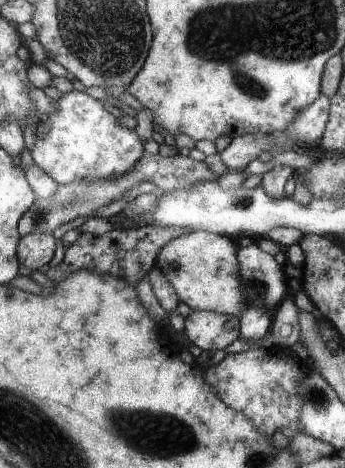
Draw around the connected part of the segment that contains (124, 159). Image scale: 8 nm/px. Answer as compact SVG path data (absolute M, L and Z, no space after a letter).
M74 89L72 92L64 93L62 98L55 101L56 106L58 106L58 111L46 114L46 118L40 122L42 124L44 121L47 120L48 124L50 126L48 127L48 132L46 132L46 135L44 135L43 139L36 138L36 144L32 150L32 158L34 163L36 163L50 178L53 178L59 185L68 184L75 180L100 180L103 178L116 178L117 176L120 176L121 174L124 174L125 172L128 172L140 158L142 158L142 155L144 154L144 144L140 142L140 136L138 136L138 133L135 130L126 130L126 128L120 128L118 126L118 120L102 106L102 103L98 101L98 99L94 99L90 95L87 95L86 93L81 93Z

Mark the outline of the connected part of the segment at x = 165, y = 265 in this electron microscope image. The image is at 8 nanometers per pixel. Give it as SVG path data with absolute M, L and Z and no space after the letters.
M193 230L179 239L165 244L158 253L157 262L166 278L173 284L180 301L192 310L214 311L240 317L249 301L241 280L240 261L236 260L236 246L231 238L218 233Z

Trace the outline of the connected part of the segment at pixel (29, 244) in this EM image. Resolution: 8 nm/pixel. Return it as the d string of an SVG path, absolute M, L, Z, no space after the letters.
M32 233L20 236L18 243L18 256L22 266L42 270L56 250L56 240L46 233Z

